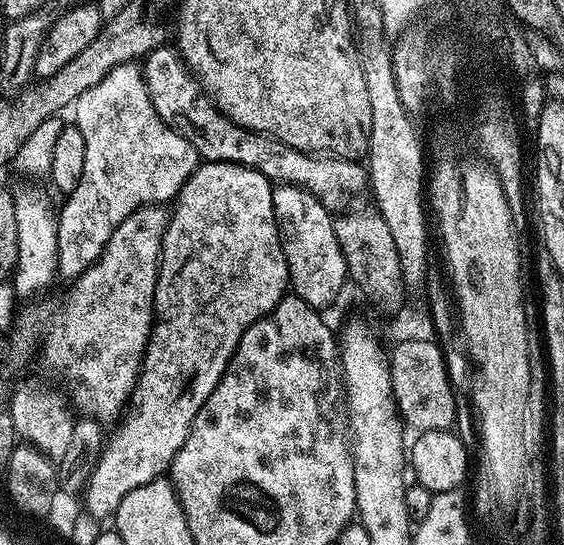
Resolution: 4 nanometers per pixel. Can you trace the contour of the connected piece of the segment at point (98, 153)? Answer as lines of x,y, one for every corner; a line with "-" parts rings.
135,62
123,63
110,69
110,73
106,73
98,85
79,95
74,104
75,111
74,126
82,133
86,143
86,161
78,185
65,198
68,200
58,212
56,220
57,265
61,272
69,271
69,276
72,277
81,275
96,262
97,257
106,249
114,229
118,229
118,225
122,225
130,213
139,207
164,205
167,204
167,199
168,202
175,200
184,182
194,174
198,166
198,156
190,141
170,130
156,116
141,68

